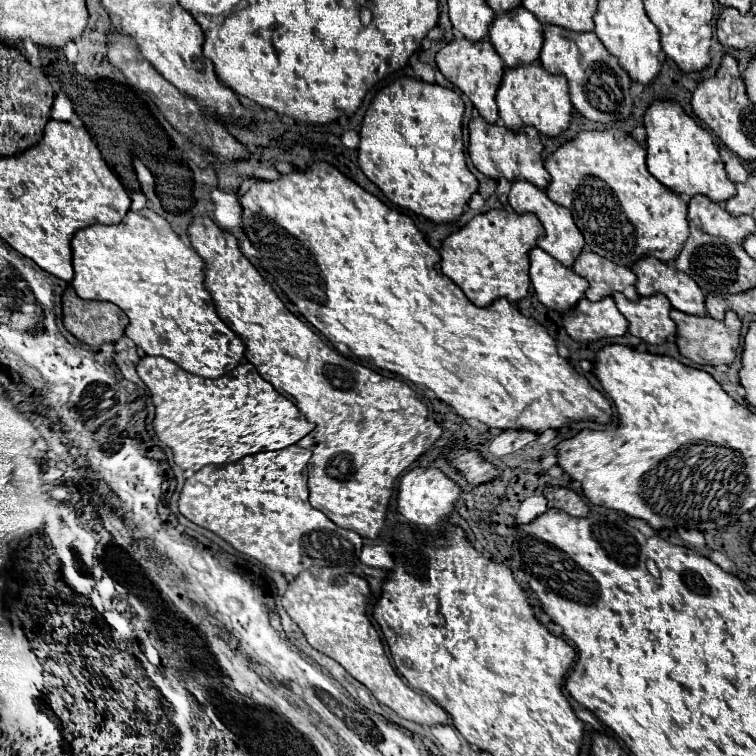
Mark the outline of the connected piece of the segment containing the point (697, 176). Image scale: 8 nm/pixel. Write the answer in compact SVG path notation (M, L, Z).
M654 100L644 116L646 128L646 164L656 180L660 180L670 190L692 198L696 194L706 194L714 202L726 202L736 194L734 182L726 176L724 162L720 158L718 146L712 134L702 128L684 108L674 100Z

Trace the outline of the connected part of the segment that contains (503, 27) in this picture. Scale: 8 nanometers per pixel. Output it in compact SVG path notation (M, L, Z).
M518 6L494 18L488 38L506 66L528 64L540 56L542 24L524 6Z

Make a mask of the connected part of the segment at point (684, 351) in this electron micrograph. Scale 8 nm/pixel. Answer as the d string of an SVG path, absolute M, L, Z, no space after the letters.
M670 310L670 318L676 322L676 344L682 356L690 358L696 364L708 364L708 366L720 366L730 364L736 358L738 338L740 338L740 318L736 312L726 310L724 320L714 320L712 316L692 316L678 310Z

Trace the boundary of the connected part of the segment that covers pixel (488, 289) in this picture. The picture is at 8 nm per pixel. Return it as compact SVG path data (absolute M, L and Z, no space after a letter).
M488 210L476 214L466 226L452 232L442 242L442 260L438 270L454 280L466 298L476 306L490 306L496 298L518 302L528 294L528 252L536 246L542 228L534 214L516 214L508 210Z

